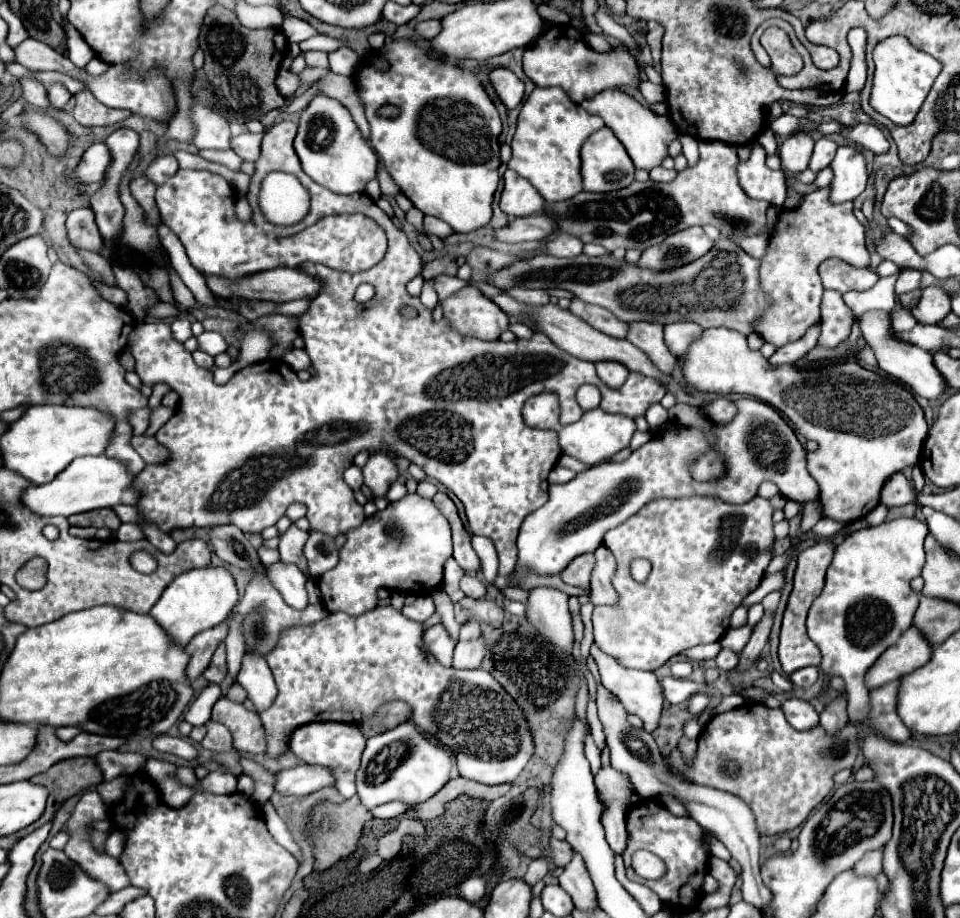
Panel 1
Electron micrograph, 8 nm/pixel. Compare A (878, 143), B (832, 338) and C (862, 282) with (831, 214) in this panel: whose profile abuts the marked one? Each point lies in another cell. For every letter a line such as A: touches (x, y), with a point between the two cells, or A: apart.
A: apart
B: touches (820, 304)
C: touches (839, 259)

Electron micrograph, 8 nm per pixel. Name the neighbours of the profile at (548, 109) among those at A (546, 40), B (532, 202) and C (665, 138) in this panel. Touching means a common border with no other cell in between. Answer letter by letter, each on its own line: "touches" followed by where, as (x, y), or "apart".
A: touches (562, 90)
B: touches (528, 182)
C: touches (593, 113)

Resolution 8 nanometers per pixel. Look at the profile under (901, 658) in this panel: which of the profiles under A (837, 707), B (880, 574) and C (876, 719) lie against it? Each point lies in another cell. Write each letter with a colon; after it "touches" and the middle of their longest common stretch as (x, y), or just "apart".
A: apart
B: touches (882, 653)
C: touches (884, 684)

